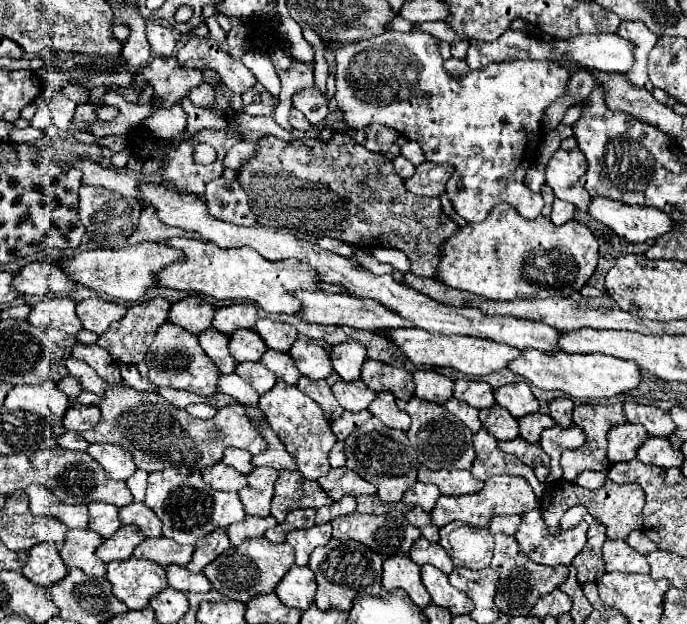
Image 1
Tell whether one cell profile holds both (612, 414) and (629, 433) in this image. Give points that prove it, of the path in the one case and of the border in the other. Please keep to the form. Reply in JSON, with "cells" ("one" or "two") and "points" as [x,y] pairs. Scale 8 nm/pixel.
{"cells":"two","points":[[610,465],[607,457],[608,432],[612,428],[615,428],[620,424],[625,424],[627,421]]}

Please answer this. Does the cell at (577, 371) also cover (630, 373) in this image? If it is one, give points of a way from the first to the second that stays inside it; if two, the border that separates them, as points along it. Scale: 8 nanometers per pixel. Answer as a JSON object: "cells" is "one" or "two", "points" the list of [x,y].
{"cells":"one","points":[[603,371]]}

